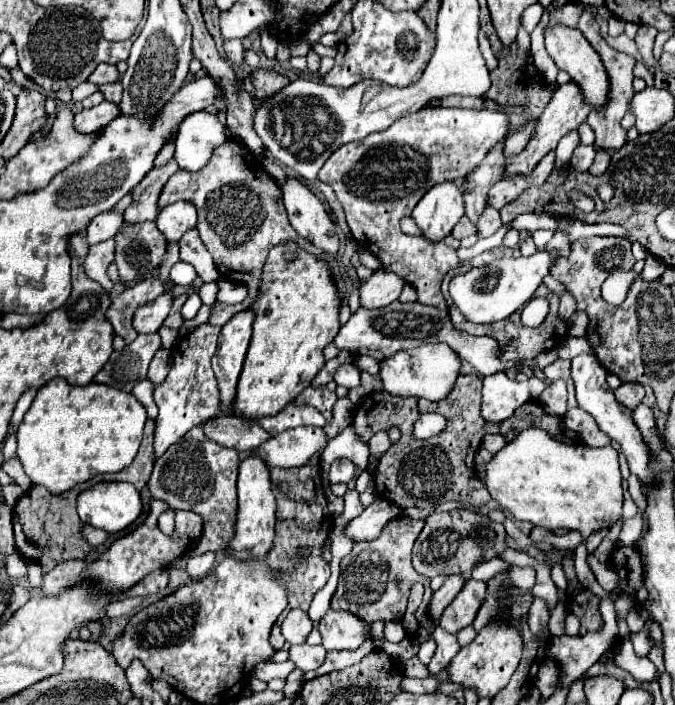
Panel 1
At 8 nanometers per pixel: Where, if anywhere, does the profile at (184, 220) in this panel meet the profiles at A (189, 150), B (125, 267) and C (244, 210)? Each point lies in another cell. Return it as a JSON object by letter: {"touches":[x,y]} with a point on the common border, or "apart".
{"A":"apart","B":{"touches":[160,231]},"C":{"touches":[184,201]}}

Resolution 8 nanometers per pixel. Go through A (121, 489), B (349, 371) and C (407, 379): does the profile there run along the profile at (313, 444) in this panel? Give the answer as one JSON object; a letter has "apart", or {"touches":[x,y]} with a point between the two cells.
{"A":"apart","B":"apart","C":"apart"}

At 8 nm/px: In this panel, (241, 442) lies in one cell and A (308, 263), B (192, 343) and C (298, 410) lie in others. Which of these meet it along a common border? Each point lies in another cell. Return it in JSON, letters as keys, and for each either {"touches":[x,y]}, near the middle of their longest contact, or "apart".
{"A":{"touches":[244,418]},"B":{"touches":[211,418]},"C":{"touches":[263,428]}}

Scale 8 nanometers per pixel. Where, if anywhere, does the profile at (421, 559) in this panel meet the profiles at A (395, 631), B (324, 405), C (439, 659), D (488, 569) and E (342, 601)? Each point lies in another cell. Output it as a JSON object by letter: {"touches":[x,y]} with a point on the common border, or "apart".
{"A":"apart","B":"apart","C":"apart","D":{"touches":[479,562]},"E":{"touches":[410,555]}}

